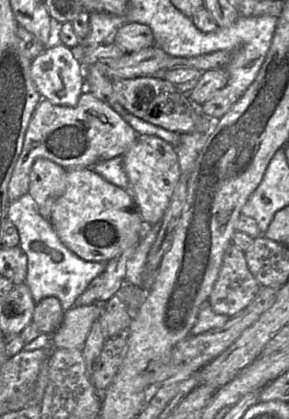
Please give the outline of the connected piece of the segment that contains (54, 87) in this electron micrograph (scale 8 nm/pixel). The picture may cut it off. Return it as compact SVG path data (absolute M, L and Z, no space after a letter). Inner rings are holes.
M62 42L55 46L46 46L45 51L32 60L30 76L42 99L56 106L74 107L81 94L84 91L88 92L84 68L79 63L78 55Z

